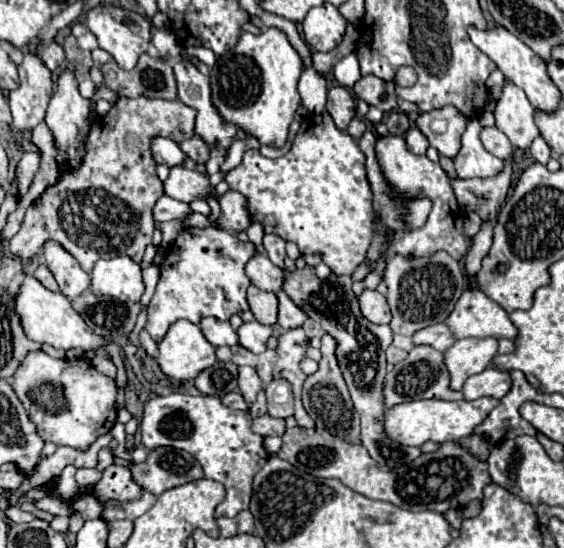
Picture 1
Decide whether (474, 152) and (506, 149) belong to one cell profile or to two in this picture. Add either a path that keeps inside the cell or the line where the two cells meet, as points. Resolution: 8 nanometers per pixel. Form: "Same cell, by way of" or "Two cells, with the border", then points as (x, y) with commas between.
Two cells, with the border (482, 128), (480, 139), (483, 146), (487, 149), (487, 152), (504, 161)

